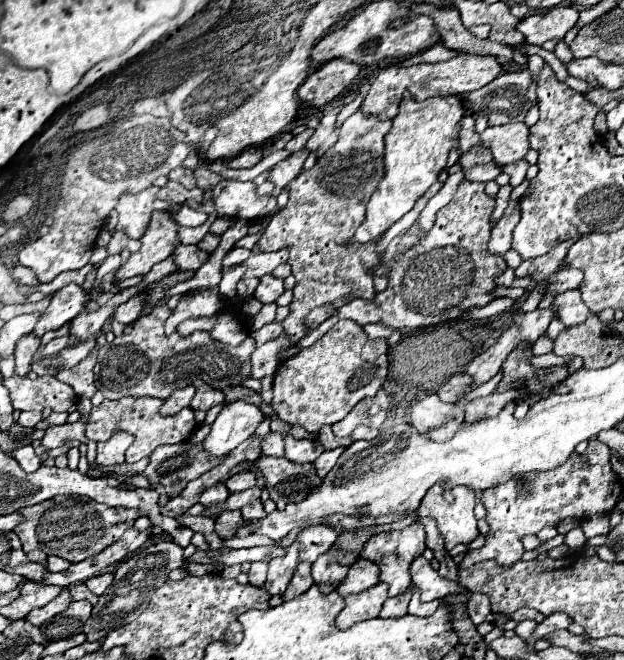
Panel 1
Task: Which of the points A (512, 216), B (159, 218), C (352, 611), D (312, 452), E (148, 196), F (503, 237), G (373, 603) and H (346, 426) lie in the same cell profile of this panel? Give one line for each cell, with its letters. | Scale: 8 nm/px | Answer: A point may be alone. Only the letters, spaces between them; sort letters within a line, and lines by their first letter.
A F
B
C G
D
E
H

